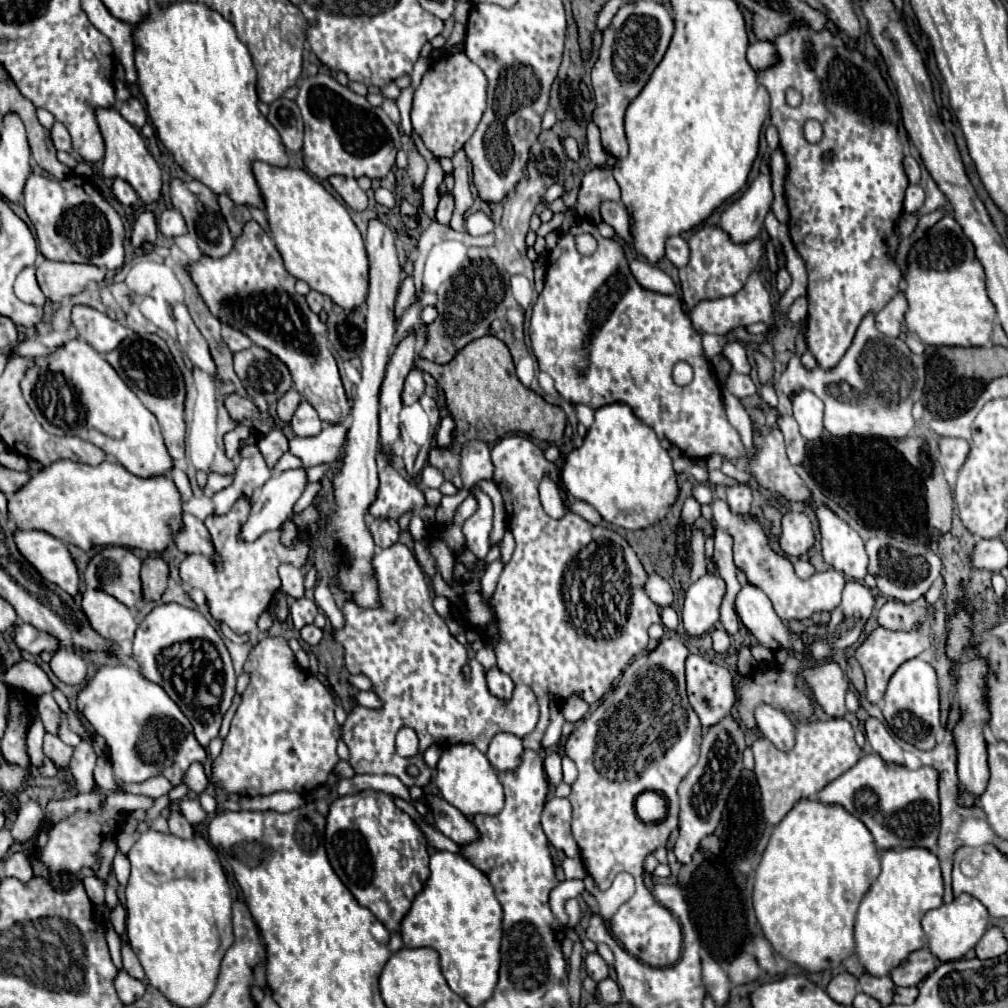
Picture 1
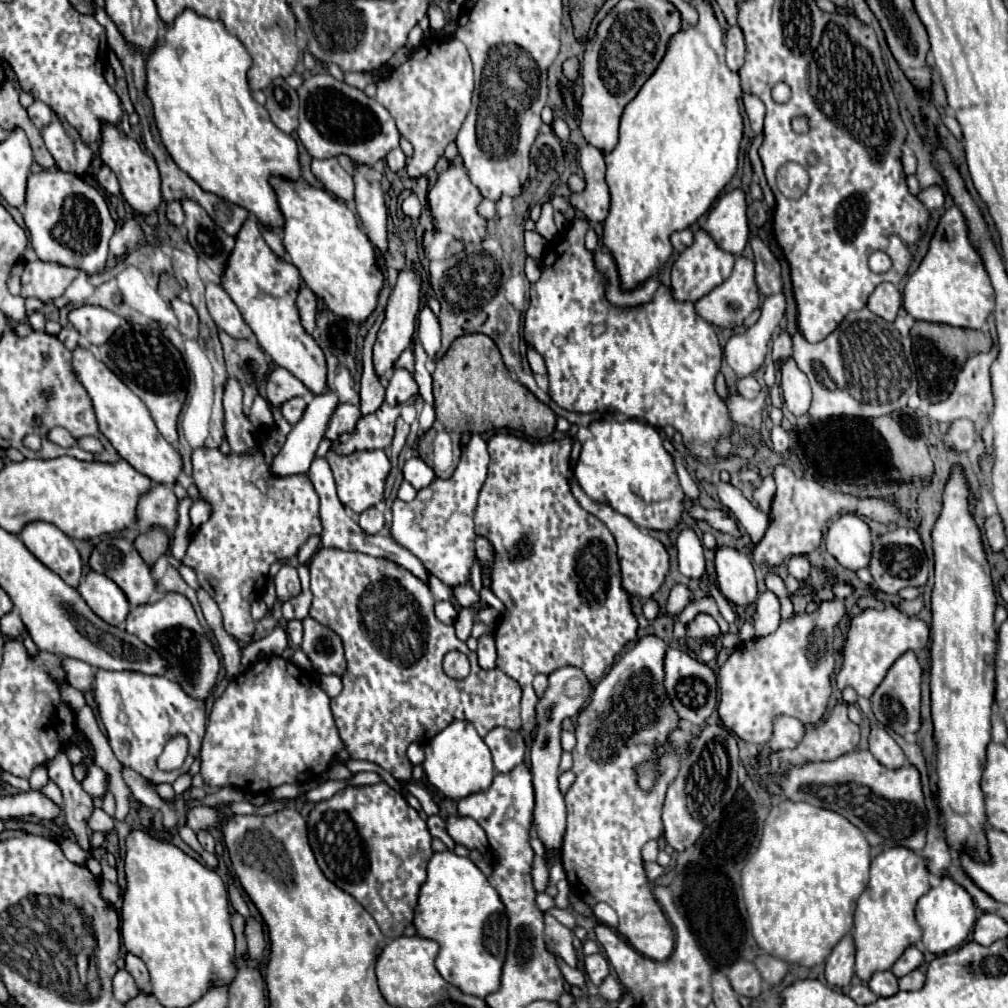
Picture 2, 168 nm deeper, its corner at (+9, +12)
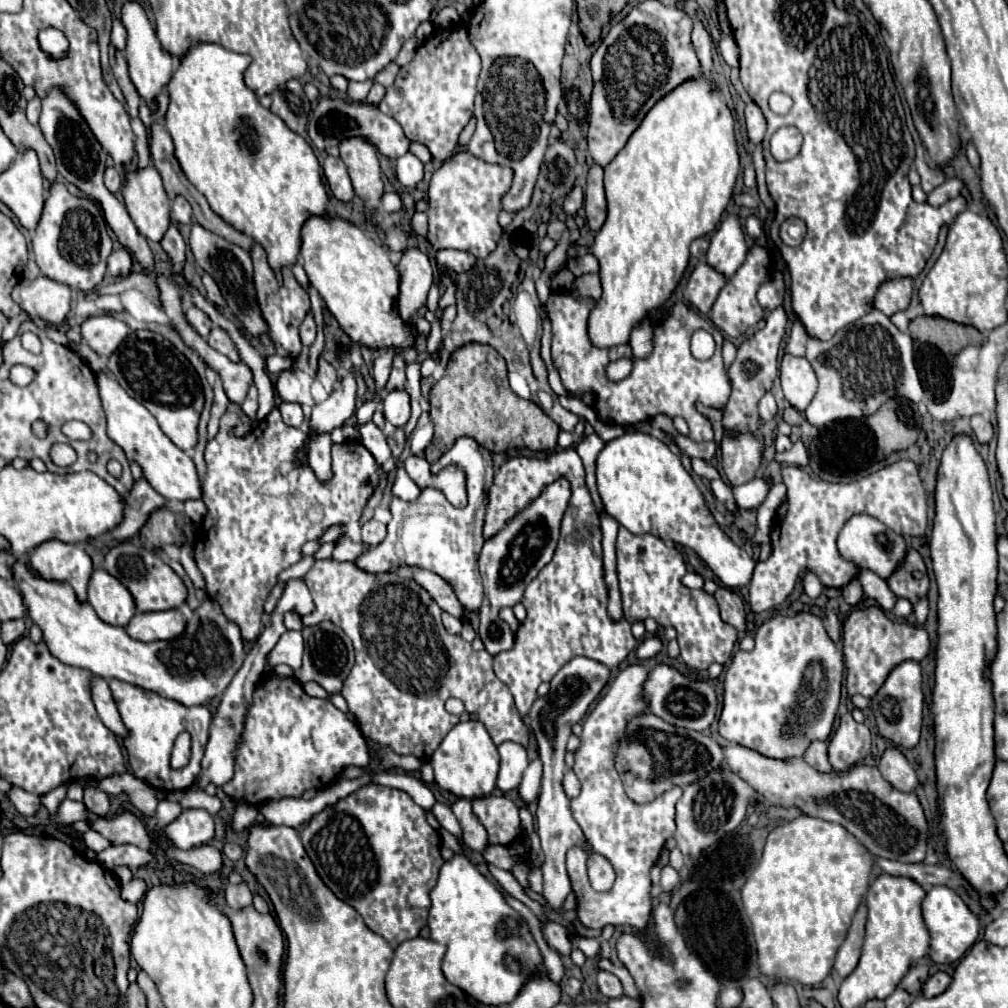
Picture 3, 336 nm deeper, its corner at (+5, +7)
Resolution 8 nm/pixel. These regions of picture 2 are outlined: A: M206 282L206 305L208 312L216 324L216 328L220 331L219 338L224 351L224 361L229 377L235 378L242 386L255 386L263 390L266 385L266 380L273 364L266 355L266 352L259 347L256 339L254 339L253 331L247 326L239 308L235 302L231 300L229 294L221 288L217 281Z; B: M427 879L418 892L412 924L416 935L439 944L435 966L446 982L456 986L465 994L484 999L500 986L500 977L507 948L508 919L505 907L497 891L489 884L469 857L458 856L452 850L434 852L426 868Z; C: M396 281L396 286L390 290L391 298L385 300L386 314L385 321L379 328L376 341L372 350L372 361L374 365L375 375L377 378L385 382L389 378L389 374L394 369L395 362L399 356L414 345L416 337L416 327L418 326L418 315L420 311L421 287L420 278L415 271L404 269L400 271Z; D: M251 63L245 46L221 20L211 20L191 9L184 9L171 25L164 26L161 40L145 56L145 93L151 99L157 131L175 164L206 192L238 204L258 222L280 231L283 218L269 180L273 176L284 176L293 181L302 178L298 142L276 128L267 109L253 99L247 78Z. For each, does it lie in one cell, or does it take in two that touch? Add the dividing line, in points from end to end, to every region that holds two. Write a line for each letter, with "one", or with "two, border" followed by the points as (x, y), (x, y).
A: two, border (220, 331), (223, 330), (235, 338), (253, 339)
B: one
C: one
D: one

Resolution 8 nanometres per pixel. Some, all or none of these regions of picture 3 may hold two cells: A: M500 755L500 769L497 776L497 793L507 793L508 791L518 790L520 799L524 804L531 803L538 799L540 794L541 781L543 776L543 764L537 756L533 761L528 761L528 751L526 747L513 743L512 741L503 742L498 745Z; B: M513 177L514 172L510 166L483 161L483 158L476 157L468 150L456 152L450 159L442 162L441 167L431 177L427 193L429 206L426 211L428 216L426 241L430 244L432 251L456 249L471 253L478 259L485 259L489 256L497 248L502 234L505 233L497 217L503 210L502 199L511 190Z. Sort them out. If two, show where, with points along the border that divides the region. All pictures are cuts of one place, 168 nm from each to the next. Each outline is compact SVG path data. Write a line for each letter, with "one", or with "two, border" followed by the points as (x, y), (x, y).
A: two, border (530, 762), (522, 774), (518, 789)
B: one

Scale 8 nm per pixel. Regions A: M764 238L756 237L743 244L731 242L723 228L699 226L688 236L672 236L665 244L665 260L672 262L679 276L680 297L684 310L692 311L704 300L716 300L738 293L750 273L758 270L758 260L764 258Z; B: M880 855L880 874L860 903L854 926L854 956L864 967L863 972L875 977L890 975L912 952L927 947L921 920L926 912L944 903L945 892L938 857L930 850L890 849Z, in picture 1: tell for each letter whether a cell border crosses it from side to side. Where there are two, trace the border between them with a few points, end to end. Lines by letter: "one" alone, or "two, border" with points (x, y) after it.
A: two, border (686, 236), (690, 254), (687, 263), (677, 270)
B: one

